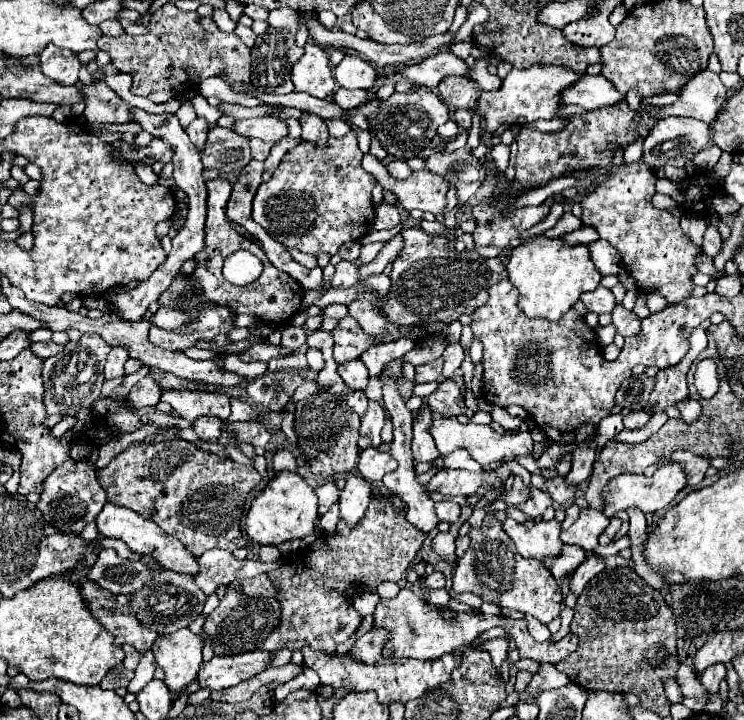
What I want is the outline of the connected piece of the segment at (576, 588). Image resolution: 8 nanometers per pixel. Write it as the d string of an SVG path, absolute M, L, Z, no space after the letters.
M588 553L586 561L574 571L572 581L570 581L570 589L572 589L576 595L580 595L580 591L584 589L584 585L586 585L594 575L598 575L604 567L606 567L606 559L604 559L604 557L596 555L596 553Z

